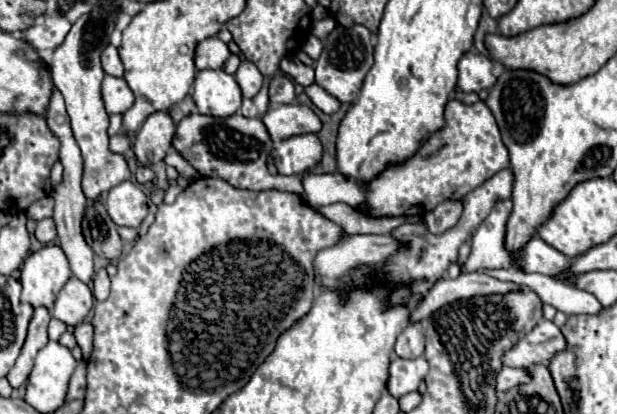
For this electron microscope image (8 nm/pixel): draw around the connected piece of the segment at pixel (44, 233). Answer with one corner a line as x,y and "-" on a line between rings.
46,218
46,220
40,220
38,226
36,226
36,232
34,232
36,240
40,244
50,244
56,240
56,226
54,226
54,220
52,218

